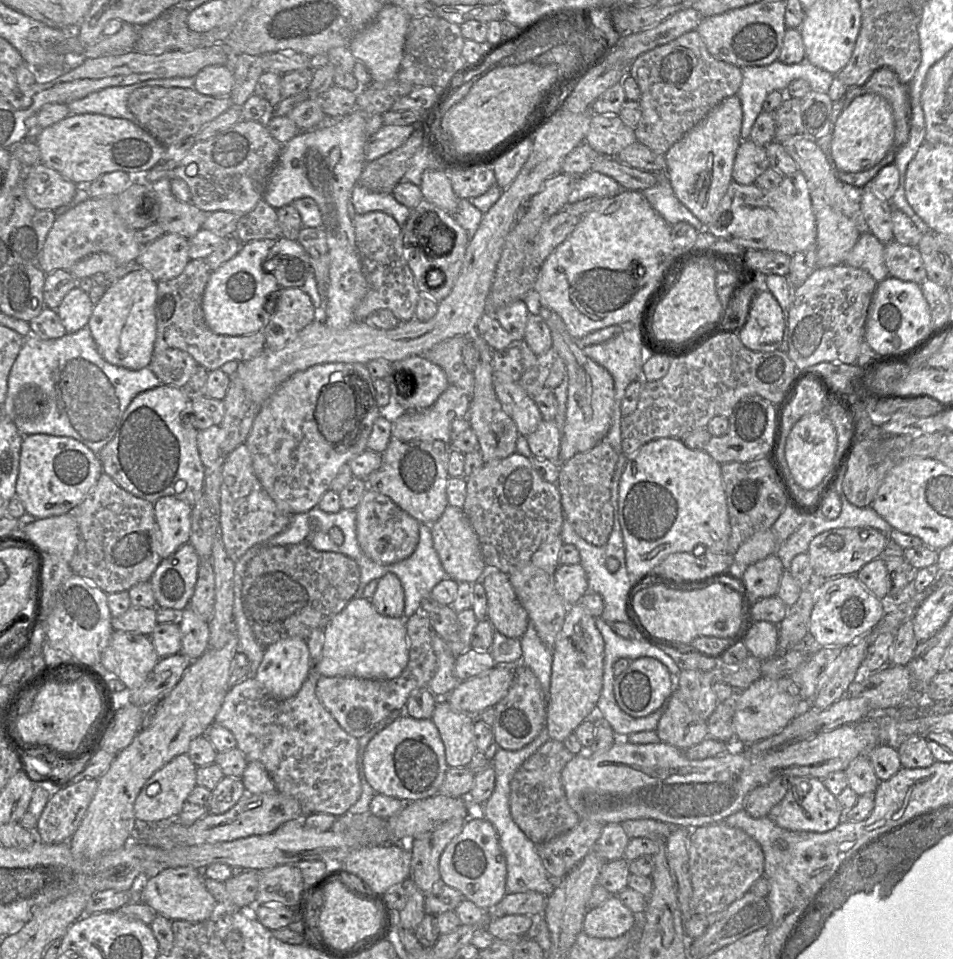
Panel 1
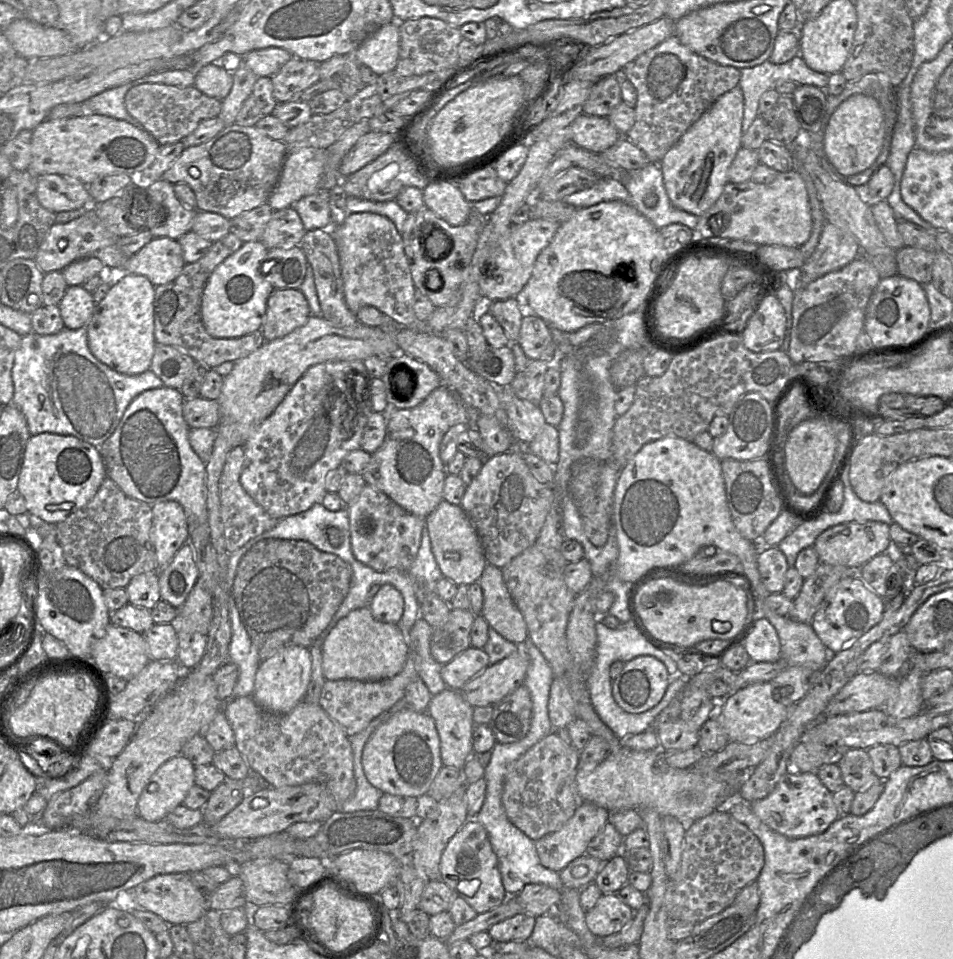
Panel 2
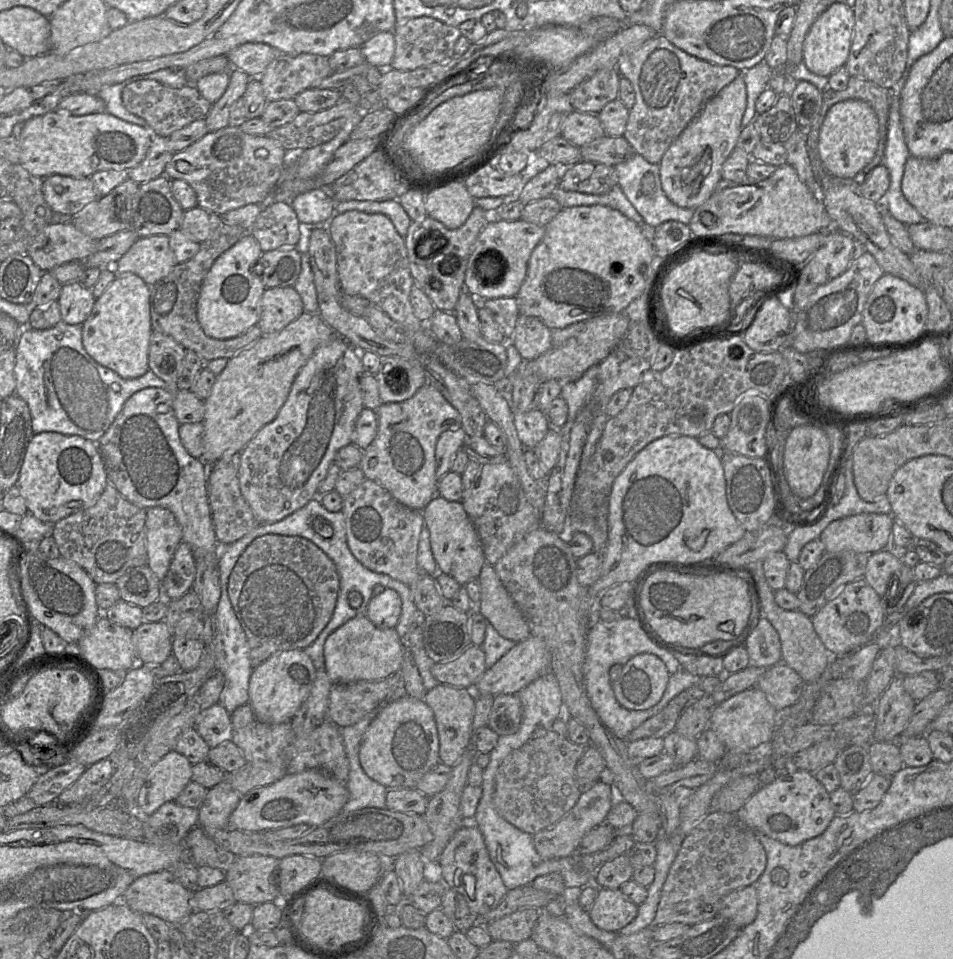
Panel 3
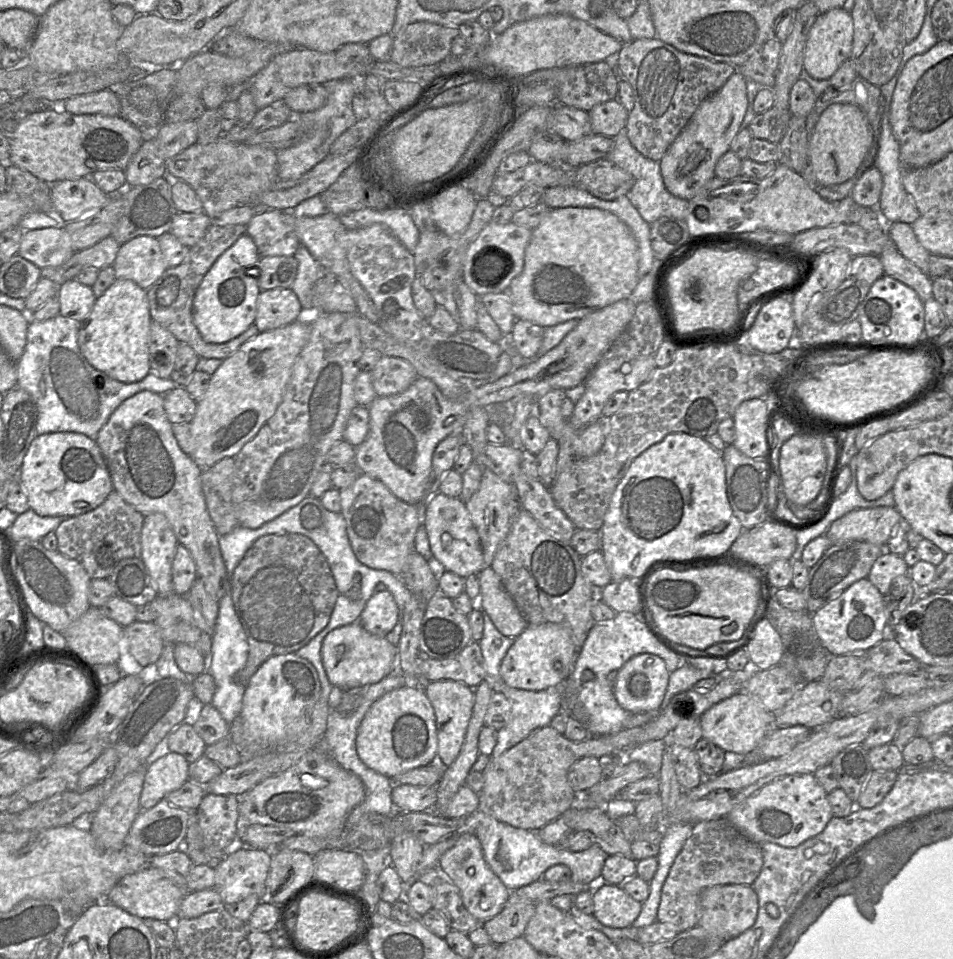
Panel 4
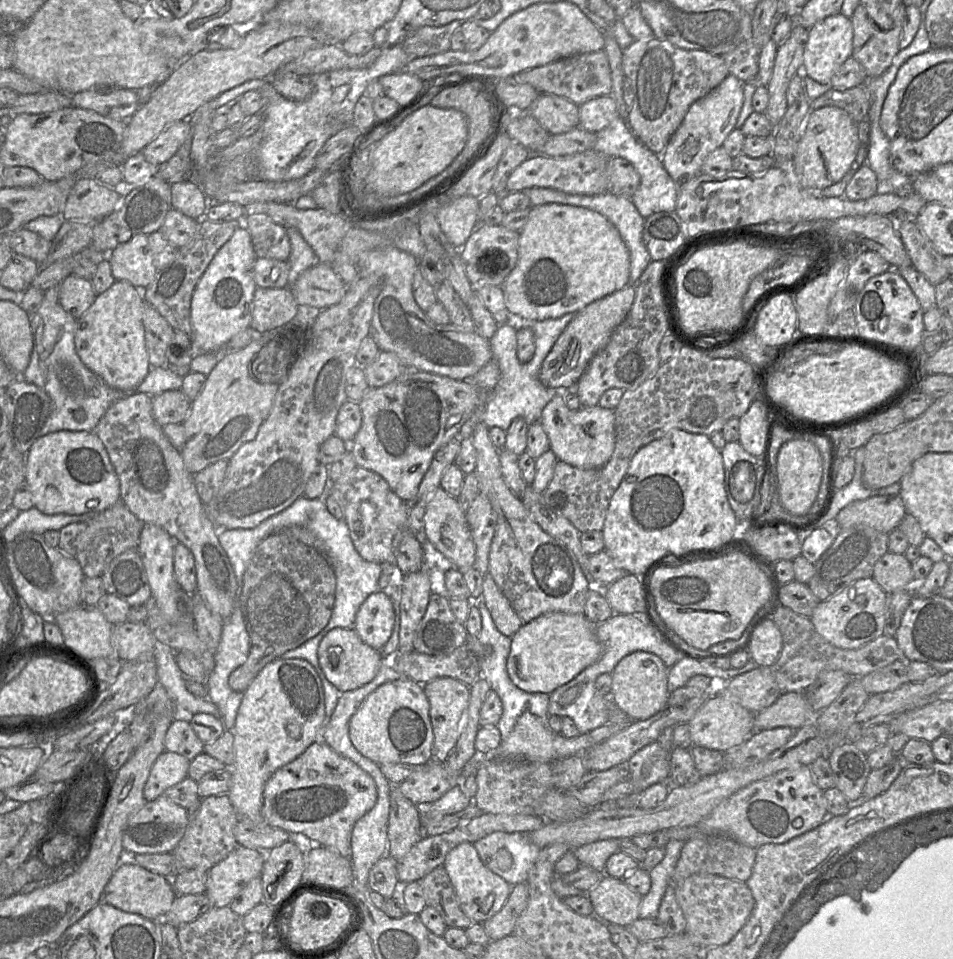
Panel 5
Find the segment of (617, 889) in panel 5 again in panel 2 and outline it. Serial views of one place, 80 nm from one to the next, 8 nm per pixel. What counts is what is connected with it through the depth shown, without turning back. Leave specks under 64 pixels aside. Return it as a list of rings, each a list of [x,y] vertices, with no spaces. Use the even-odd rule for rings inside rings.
[[[618,892],[602,894],[595,906],[586,912],[586,924],[589,930],[598,938],[620,932],[634,918],[635,912],[619,897]]]

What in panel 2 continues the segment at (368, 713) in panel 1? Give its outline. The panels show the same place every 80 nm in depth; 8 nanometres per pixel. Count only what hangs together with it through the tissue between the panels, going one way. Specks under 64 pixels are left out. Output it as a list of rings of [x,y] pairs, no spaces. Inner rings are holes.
[[[411,651],[402,670],[392,678],[378,681],[354,679],[326,680],[321,691],[319,705],[327,715],[350,737],[361,732],[384,711],[404,698],[409,683],[418,678]]]

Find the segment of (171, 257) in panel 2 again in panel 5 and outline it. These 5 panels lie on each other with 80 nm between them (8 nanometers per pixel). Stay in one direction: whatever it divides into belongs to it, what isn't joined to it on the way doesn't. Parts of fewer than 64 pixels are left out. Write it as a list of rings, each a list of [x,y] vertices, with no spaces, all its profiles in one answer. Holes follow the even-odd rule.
[[[144,234],[135,235],[127,242],[119,244],[107,255],[107,259],[115,281],[127,281],[141,290],[145,289],[153,281],[158,272],[149,248],[148,236]]]

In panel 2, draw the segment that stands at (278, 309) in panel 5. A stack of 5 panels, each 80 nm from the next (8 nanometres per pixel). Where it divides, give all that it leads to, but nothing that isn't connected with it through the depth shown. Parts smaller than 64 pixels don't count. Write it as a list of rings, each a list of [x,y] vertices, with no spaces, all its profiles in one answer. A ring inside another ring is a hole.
[[[275,289],[267,300],[261,331],[266,341],[282,338],[308,321],[310,309],[299,289]]]

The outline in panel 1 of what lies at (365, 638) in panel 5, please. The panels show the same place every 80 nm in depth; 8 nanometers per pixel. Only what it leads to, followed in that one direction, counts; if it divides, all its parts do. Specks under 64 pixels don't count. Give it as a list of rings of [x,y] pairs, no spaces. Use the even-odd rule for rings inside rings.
[[[386,573],[378,580],[377,589],[370,601],[381,615],[404,617],[404,589],[399,578],[393,573]]]

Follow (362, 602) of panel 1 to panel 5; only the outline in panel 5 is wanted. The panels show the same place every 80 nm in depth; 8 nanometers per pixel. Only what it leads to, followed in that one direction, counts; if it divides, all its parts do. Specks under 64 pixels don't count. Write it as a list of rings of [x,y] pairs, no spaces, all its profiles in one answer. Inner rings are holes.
[[[334,628],[321,640],[318,660],[327,680],[341,693],[355,690],[369,683],[378,673],[382,663],[381,651],[364,643],[354,628]]]

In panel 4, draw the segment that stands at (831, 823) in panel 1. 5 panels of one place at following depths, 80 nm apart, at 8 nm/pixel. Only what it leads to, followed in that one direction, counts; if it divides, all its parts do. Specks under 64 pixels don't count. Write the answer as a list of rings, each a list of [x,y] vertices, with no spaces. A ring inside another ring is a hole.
[[[812,774],[776,778],[734,807],[725,819],[743,836],[759,844],[771,842],[797,847],[821,833],[833,817],[828,794]]]

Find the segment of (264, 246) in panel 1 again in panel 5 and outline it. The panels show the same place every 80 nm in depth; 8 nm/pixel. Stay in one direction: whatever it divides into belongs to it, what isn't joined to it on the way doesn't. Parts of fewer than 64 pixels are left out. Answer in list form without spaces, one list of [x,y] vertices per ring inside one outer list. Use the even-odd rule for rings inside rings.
[[[245,224],[237,228],[214,255],[192,295],[192,333],[189,336],[193,357],[207,353],[220,354],[231,338],[250,326],[252,301],[257,288],[253,277],[256,259],[251,236]]]

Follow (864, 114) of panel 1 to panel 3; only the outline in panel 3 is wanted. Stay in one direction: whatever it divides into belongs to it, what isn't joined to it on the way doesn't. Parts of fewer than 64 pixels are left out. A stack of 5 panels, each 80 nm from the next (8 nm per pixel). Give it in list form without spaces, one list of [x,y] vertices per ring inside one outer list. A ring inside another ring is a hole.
[[[849,99],[828,110],[820,129],[818,151],[829,173],[840,178],[853,178],[873,159],[878,142],[879,125],[873,108],[865,101]]]

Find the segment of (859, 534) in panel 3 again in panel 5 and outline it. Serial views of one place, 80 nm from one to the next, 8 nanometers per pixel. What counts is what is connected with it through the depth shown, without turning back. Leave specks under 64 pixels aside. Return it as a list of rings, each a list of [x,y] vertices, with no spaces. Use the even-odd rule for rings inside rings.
[[[874,496],[848,504],[838,513],[836,522],[839,529],[867,525],[889,534],[898,528],[905,514],[900,496]]]

